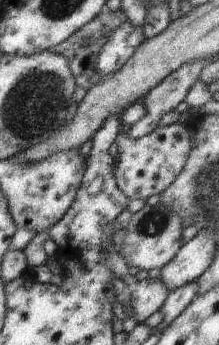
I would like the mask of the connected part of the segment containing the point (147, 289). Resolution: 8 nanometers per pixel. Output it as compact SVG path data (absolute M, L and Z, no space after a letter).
M158 277L137 281L132 287L130 300L136 322L144 323L151 314L160 310L168 295L169 288Z

